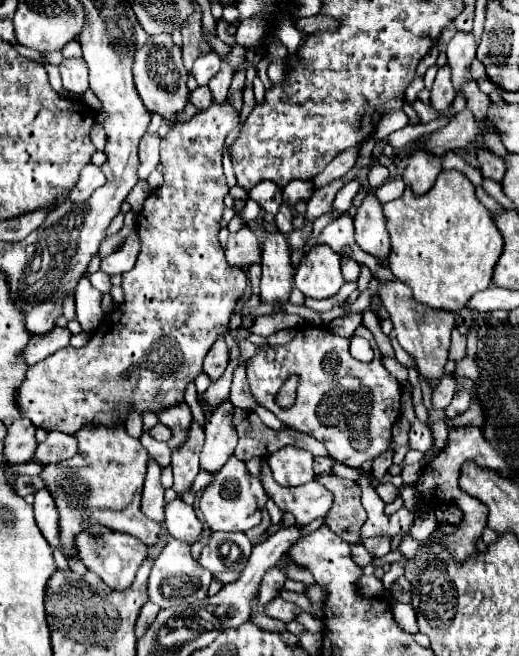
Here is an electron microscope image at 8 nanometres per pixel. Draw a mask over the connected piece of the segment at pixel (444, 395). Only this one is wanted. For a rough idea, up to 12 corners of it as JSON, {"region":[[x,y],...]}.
{"region":[[446,374],[432,392],[434,408],[446,408],[456,392],[456,378]]}

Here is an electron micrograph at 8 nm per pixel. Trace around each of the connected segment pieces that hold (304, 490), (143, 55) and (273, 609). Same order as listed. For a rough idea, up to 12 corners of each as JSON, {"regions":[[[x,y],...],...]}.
{"regions":[[[266,460],[260,482],[298,526],[322,518],[332,494],[316,480],[296,488],[276,484]],[[150,36],[132,66],[144,106],[176,126],[190,102],[182,50]],[[276,596],[266,606],[266,614],[292,622],[296,620],[296,606]]]}

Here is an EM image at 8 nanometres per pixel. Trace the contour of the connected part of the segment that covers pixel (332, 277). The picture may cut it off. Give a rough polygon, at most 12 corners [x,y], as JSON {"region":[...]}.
{"region":[[314,246],[294,276],[308,298],[334,296],[344,276],[340,256]]}

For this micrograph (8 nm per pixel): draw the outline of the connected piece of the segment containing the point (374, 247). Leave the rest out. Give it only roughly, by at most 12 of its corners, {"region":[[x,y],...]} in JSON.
{"region":[[372,192],[354,216],[356,244],[386,262],[390,236]]}

